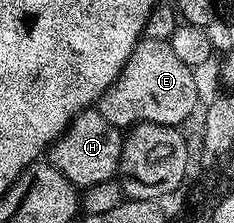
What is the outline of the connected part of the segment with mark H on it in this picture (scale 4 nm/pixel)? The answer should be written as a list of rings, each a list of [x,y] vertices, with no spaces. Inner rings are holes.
[[[97,109],[82,111],[67,126],[62,137],[49,148],[49,162],[77,189],[88,189],[101,182],[109,182],[119,175],[125,135],[120,128],[109,125]]]

